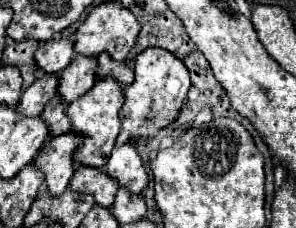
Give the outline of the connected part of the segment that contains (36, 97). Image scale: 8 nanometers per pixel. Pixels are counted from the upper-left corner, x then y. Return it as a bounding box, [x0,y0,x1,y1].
[16,74,58,116]

